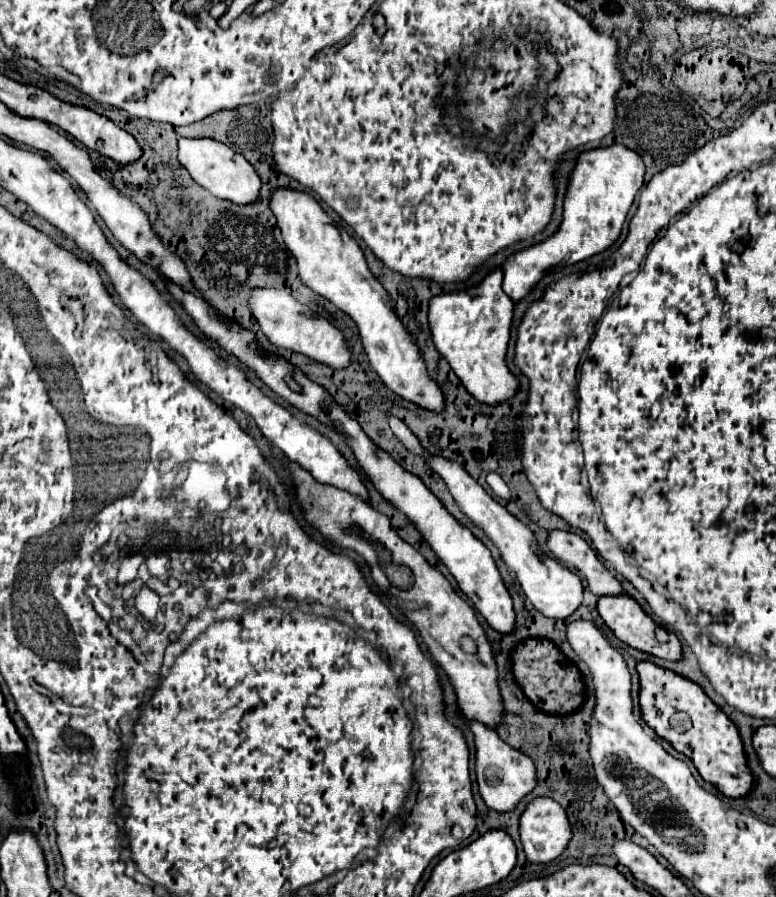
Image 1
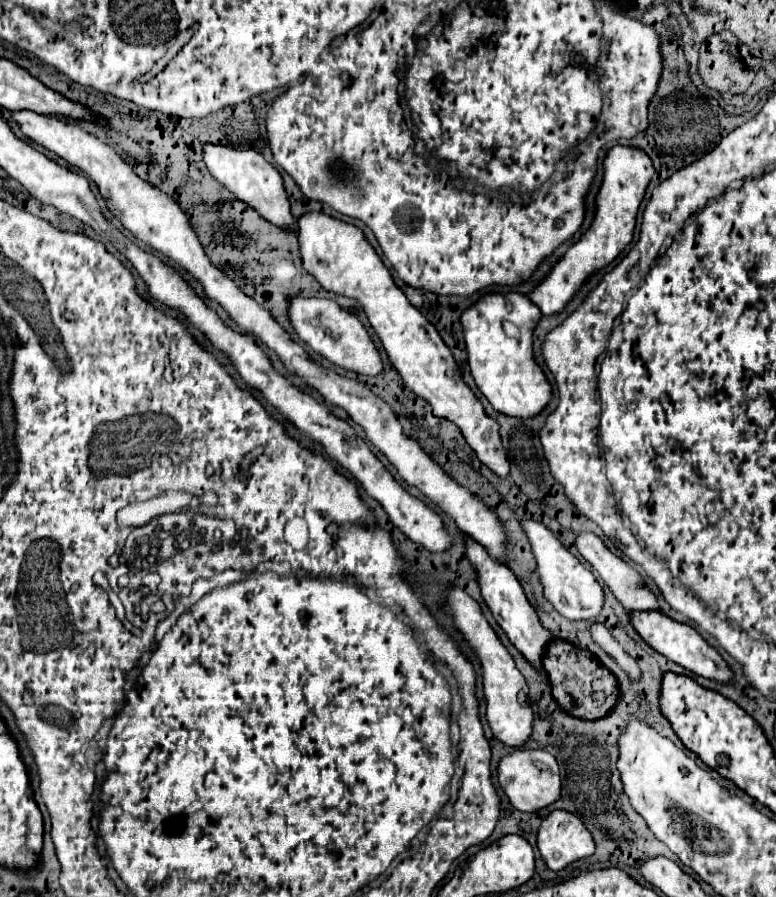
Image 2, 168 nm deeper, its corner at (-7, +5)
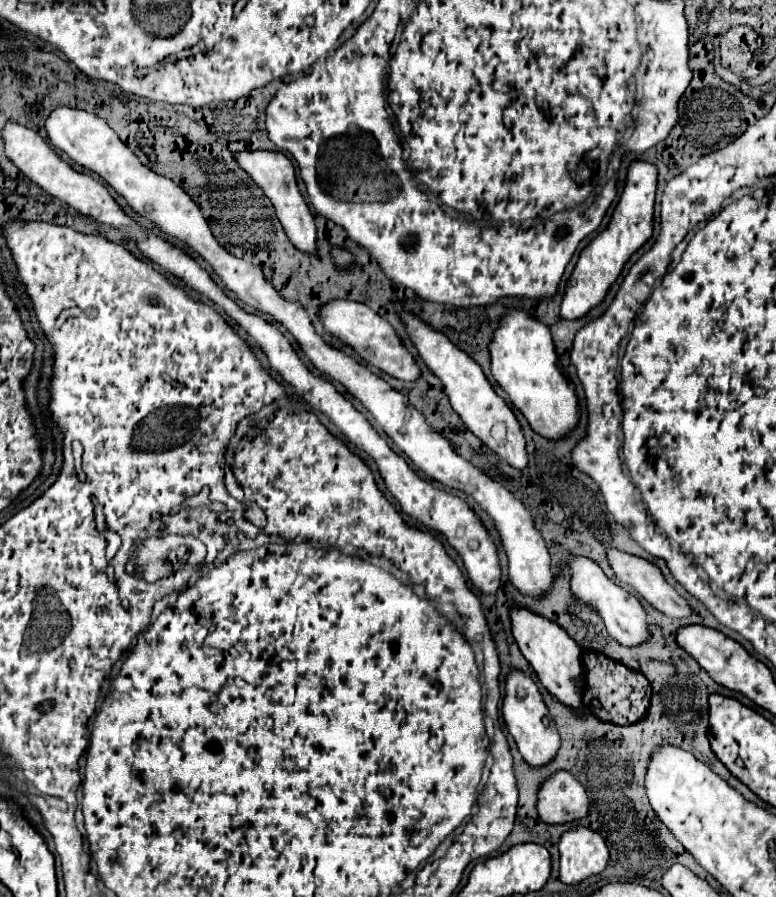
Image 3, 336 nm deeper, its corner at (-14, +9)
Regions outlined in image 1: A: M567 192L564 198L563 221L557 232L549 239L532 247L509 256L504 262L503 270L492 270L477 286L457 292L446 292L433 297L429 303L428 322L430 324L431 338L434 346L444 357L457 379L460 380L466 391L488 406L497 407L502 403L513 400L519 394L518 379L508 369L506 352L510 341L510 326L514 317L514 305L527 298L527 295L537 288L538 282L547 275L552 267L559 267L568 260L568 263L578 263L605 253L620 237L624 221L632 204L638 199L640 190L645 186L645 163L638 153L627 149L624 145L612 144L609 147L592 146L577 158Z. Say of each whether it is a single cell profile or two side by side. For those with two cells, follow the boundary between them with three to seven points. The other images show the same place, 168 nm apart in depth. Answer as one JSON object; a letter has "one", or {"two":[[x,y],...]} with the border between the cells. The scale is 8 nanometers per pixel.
{"A":{"two":[[503,270],[502,290],[514,304]]}}

